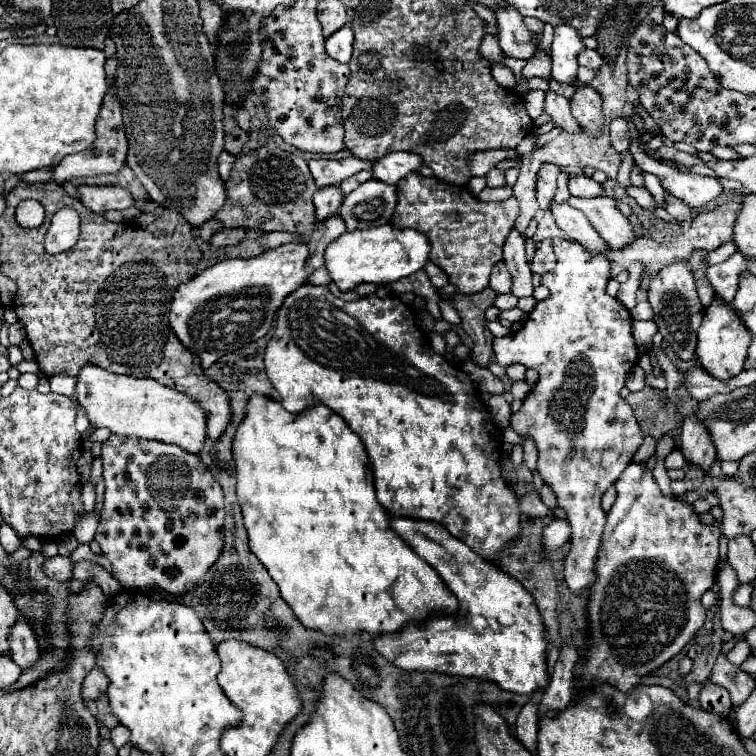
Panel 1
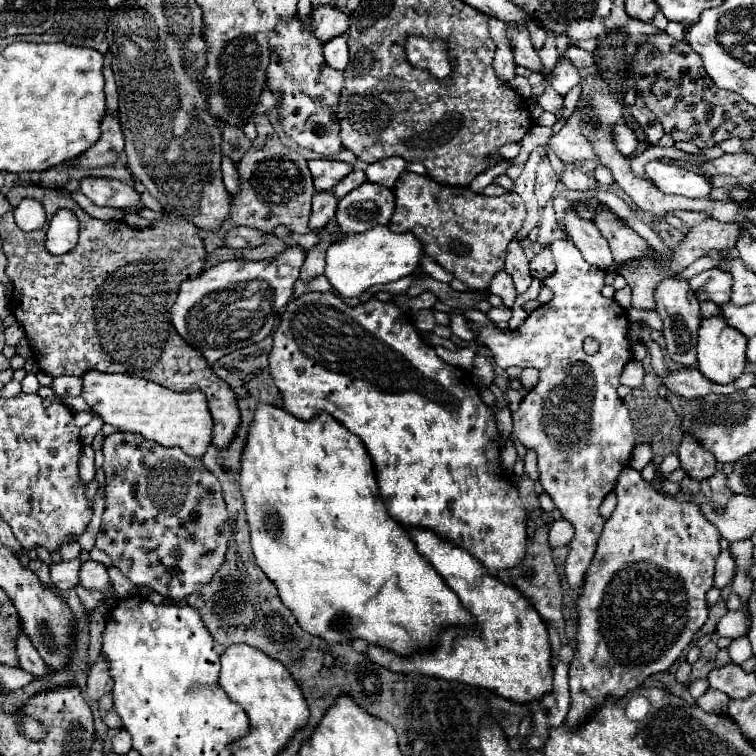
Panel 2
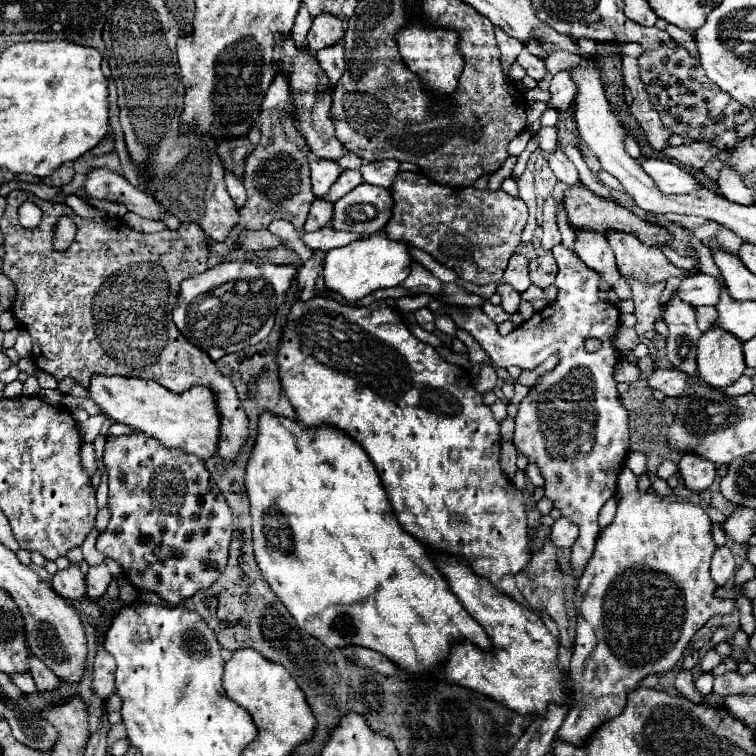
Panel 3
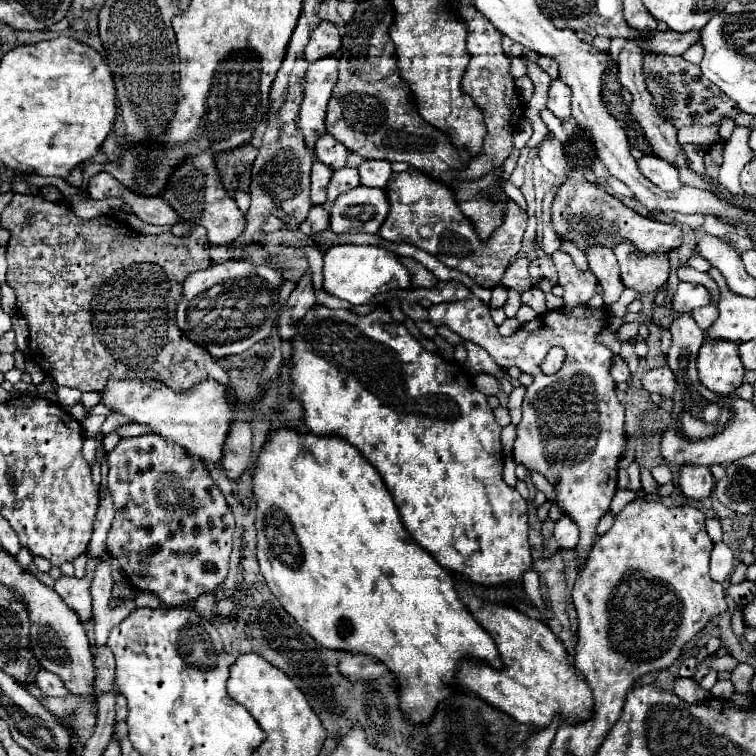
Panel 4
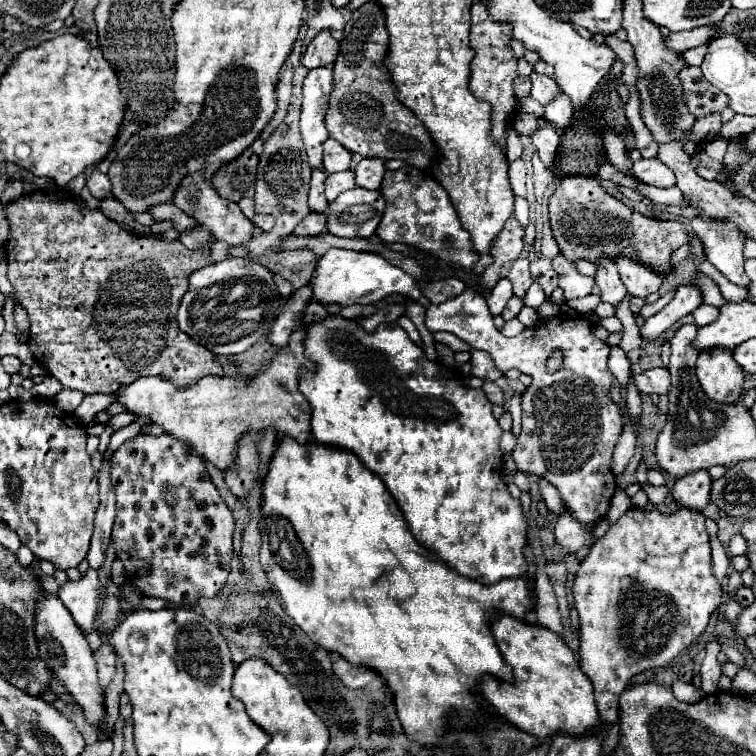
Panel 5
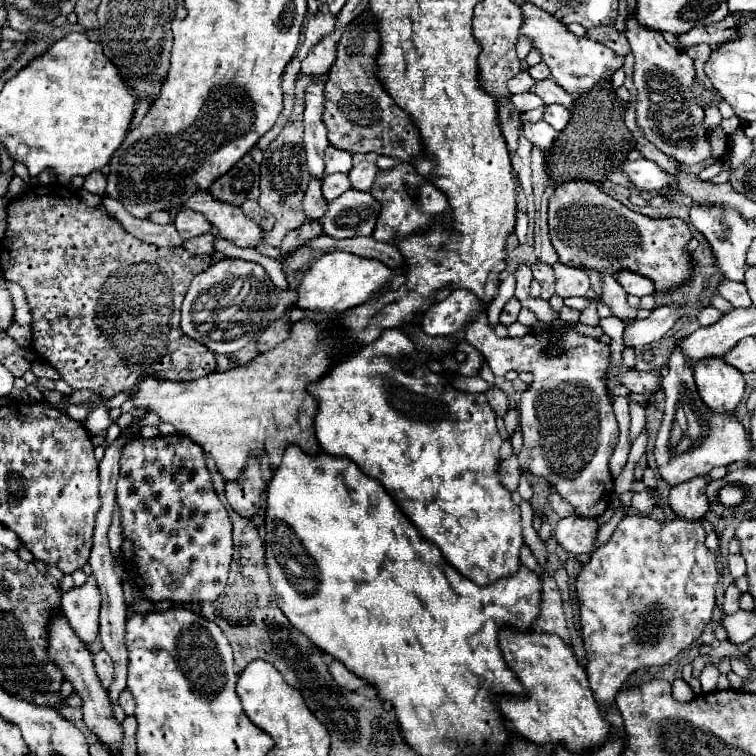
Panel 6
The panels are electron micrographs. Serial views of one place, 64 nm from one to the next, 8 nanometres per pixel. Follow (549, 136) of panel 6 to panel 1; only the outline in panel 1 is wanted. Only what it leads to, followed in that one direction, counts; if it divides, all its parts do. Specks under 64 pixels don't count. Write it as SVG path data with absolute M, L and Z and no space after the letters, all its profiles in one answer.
M580 174L580 176L572 176L572 178L570 178L568 190L570 190L572 196L580 196L580 198L596 198L596 196L600 196L602 186L600 186L596 180L592 180L592 178Z

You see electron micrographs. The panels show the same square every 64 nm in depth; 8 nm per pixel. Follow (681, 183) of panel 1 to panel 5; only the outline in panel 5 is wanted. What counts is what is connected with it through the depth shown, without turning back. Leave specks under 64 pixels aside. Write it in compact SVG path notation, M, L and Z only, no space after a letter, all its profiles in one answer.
M652 158L652 160L638 160L632 164L632 176L636 180L640 180L642 184L648 184L648 186L658 186L658 188L668 188L668 186L674 186L676 184L676 178L674 178L674 172L664 166L658 158Z

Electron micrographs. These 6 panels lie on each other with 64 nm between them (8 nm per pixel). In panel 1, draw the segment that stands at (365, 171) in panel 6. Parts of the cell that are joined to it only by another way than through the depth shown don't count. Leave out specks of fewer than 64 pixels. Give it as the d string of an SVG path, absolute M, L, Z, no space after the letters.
M392 152L380 160L374 162L372 178L382 180L384 184L396 184L402 180L408 172L416 172L422 166L422 158L410 152Z

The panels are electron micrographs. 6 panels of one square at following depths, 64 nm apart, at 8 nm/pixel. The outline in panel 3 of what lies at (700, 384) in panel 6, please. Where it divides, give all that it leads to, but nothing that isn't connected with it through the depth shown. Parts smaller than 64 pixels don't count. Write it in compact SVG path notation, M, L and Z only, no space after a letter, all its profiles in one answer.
M710 328L698 342L698 376L712 388L734 384L744 372L742 342L720 328Z

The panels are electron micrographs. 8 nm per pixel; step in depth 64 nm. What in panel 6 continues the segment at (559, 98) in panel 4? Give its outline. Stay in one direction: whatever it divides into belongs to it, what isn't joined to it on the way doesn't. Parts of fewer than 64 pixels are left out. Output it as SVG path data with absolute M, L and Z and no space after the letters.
M552 104L552 106L548 106L546 112L544 112L544 120L546 120L556 132L562 132L562 130L566 128L568 120L570 120L570 112L568 112L564 106L560 106L560 104Z

